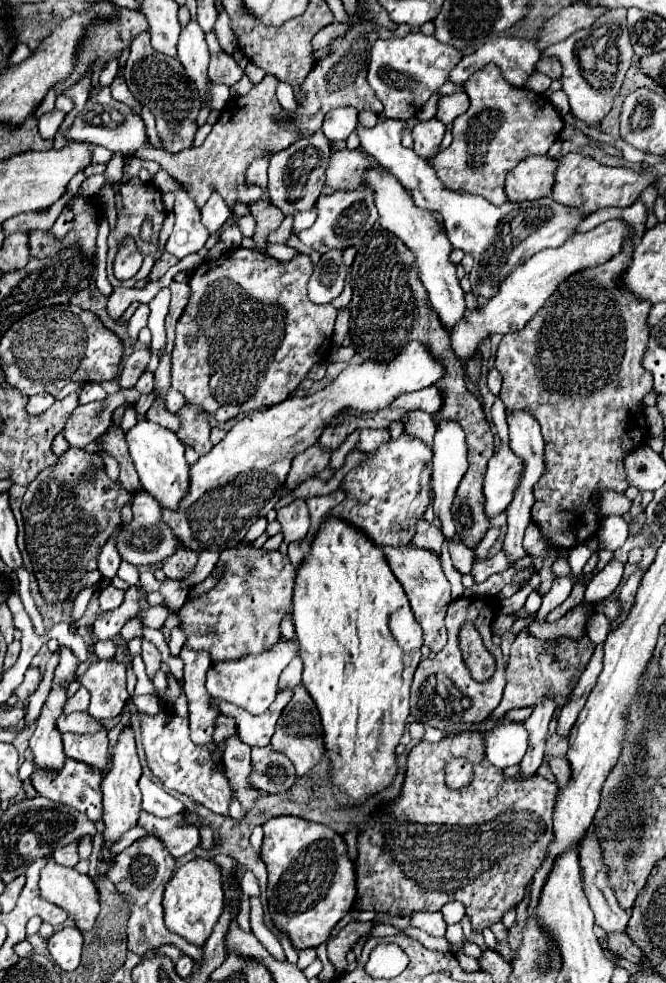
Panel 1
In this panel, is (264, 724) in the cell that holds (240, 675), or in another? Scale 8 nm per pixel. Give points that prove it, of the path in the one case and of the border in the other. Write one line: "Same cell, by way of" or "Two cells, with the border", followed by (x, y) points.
Two cells, with the border (211, 698), (225, 700), (230, 702), (230, 704), (244, 708), (250, 714), (260, 715), (266, 712), (274, 703), (279, 691)

